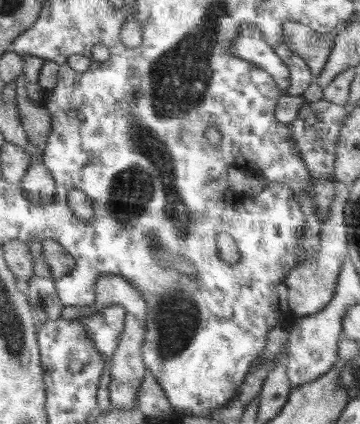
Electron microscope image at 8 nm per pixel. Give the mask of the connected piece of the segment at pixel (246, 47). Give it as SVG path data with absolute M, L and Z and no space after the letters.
M251 26L240 29L238 36L231 42L230 52L265 70L275 80L283 95L288 91L290 71L274 49L266 43L259 29Z

